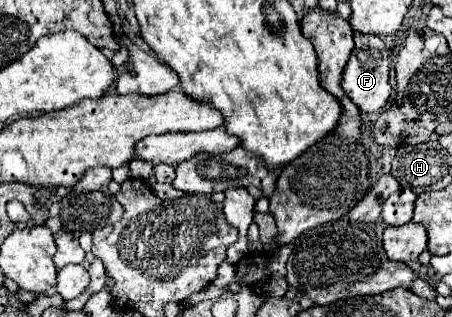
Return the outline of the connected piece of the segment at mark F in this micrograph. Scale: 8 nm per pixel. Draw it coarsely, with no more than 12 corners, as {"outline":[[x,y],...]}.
{"outline":[[354,33],[342,89],[364,113],[390,97],[388,51]]}

